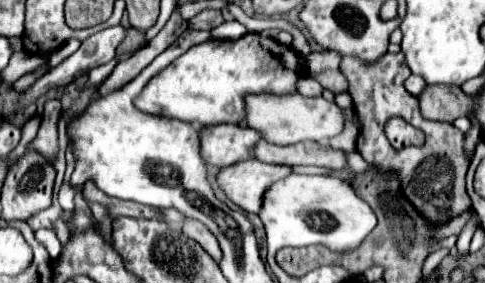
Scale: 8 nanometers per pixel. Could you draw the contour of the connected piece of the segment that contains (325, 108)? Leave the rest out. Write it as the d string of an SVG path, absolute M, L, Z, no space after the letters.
M300 94L294 96L246 96L246 126L258 128L262 138L272 144L296 144L314 140L326 144L332 136L340 134L344 128L342 110L324 98L306 98Z

